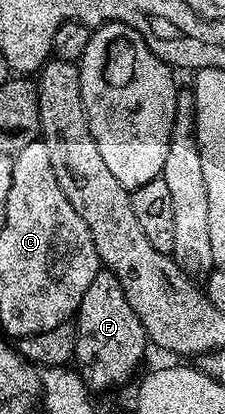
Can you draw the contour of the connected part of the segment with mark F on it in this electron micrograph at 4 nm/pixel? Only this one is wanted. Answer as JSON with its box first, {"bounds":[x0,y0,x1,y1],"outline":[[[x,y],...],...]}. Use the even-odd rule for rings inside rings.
{"bounds":[73,268,149,392],"outline":[[[100,268],[97,276],[93,276],[93,284],[85,288],[85,296],[81,296],[77,315],[73,362],[79,377],[92,392],[123,386],[134,376],[146,350],[149,350],[147,333],[141,320],[137,320],[137,312],[133,312],[129,300],[125,300],[121,280],[117,280],[111,270]]]}

